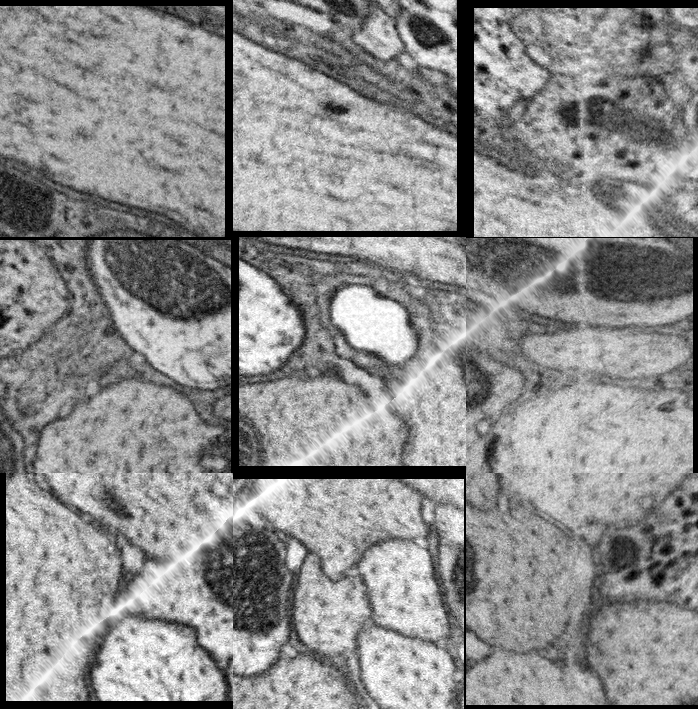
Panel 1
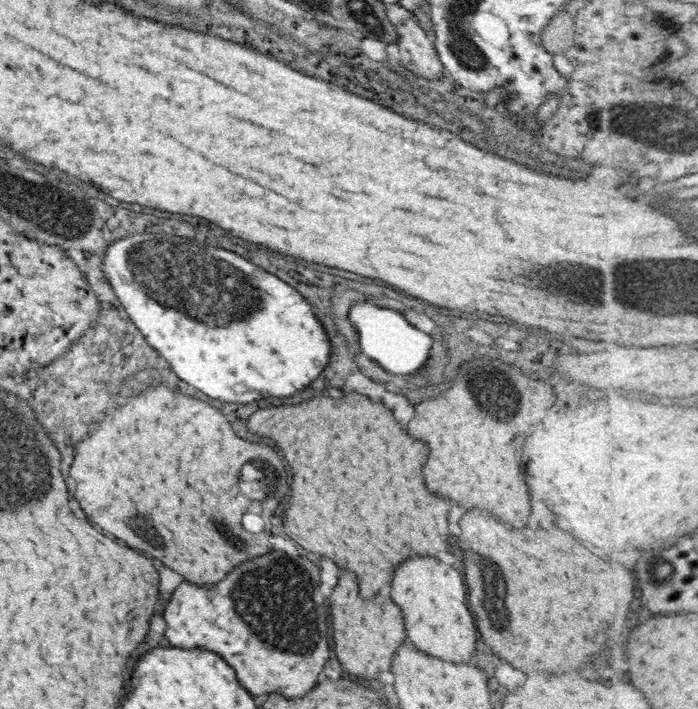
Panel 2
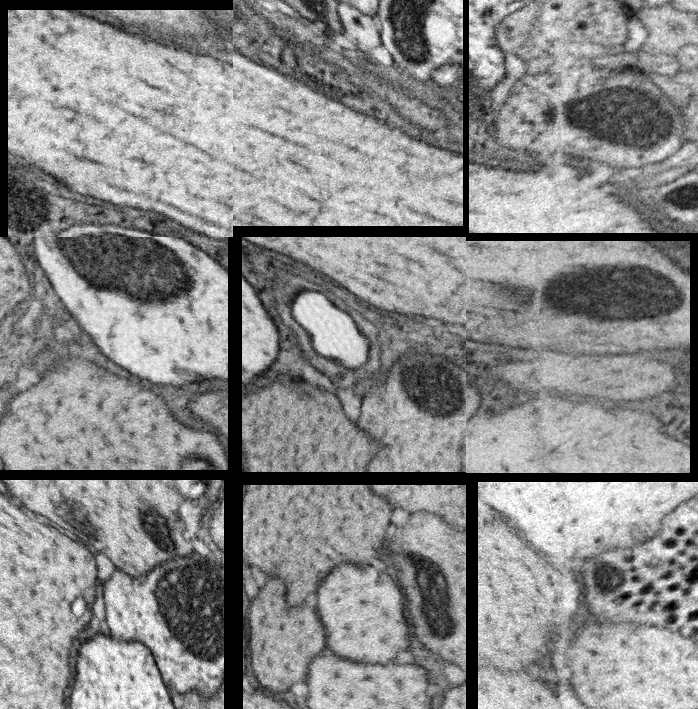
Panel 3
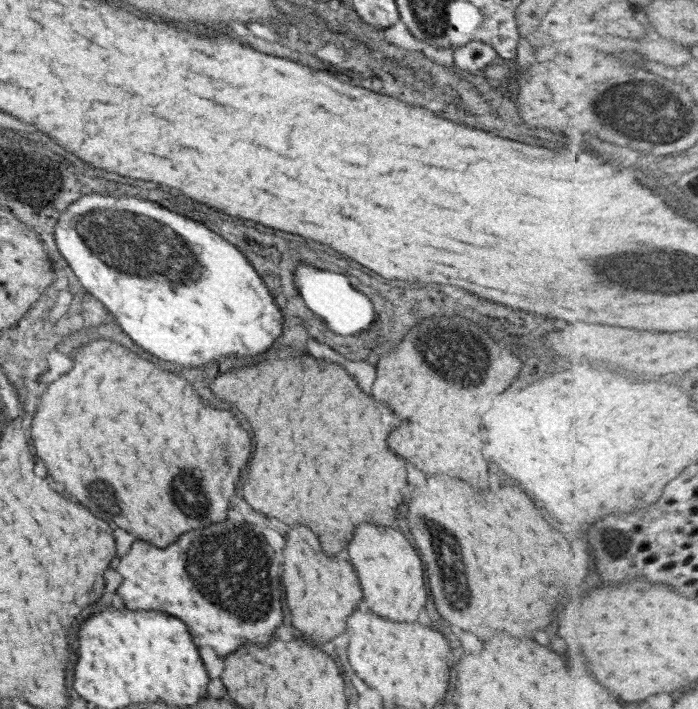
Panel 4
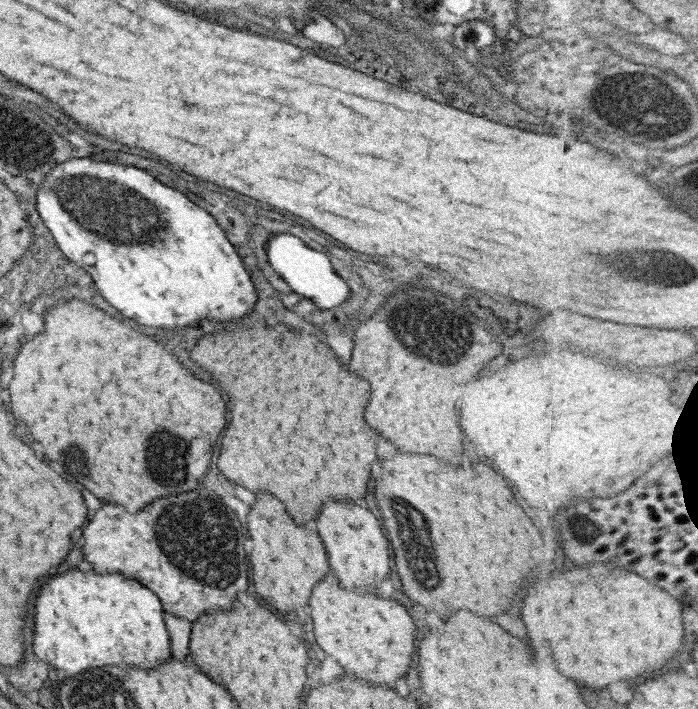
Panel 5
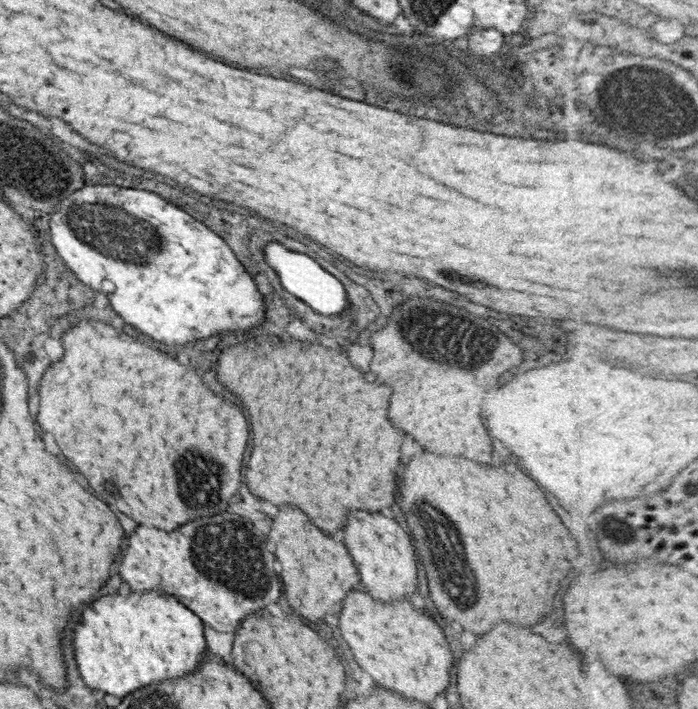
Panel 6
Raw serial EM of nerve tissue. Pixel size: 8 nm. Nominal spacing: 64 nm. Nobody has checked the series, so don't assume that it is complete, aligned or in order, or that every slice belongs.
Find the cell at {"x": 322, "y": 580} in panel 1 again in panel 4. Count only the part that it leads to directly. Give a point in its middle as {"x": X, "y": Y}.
{"x": 320, "y": 592}

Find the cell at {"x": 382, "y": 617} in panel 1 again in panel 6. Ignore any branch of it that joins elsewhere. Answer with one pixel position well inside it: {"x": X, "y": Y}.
{"x": 384, "y": 558}

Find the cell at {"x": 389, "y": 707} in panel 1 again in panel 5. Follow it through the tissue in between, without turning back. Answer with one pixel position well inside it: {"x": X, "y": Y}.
{"x": 374, "y": 640}

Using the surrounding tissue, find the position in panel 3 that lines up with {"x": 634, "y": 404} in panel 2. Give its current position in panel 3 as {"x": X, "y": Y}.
{"x": 568, "y": 411}

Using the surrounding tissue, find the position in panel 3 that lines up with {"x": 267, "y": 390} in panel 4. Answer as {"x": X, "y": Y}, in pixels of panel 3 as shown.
{"x": 264, "y": 410}

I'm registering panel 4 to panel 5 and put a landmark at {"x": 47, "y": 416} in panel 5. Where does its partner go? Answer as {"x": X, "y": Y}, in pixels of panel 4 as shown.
{"x": 71, "y": 450}

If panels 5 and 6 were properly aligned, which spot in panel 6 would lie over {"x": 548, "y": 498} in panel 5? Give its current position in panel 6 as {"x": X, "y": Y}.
{"x": 583, "y": 507}

